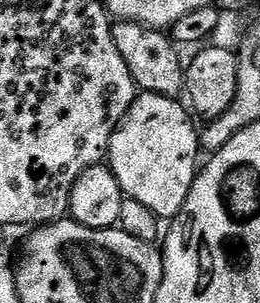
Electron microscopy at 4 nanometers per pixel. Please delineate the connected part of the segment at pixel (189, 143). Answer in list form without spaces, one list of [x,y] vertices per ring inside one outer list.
[[[139,93],[110,141],[108,165],[123,195],[152,208],[159,220],[172,220],[180,213],[200,169],[200,134],[190,123],[187,107],[180,103],[178,98]]]

